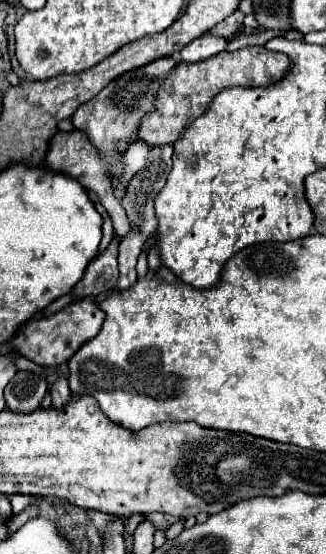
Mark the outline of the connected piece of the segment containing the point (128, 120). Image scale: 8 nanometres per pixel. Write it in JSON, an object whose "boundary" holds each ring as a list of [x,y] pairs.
{"boundary":[[[163,57],[157,59],[145,67],[139,67],[135,71],[129,71],[121,77],[117,77],[115,81],[111,81],[97,97],[93,97],[91,101],[87,101],[85,105],[81,105],[75,115],[71,117],[75,129],[85,131],[89,139],[95,141],[97,149],[101,151],[101,155],[105,155],[105,159],[111,165],[111,181],[115,183],[115,179],[119,177],[121,169],[123,169],[123,153],[117,153],[117,145],[121,139],[129,139],[131,135],[135,135],[137,131],[137,121],[141,121],[141,117],[145,113],[149,113],[149,109],[153,109],[153,101],[157,95],[157,89],[161,85],[161,79],[169,75],[169,71],[177,65],[175,57]]]}

